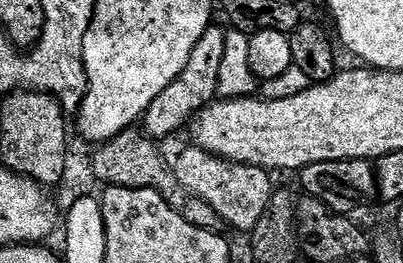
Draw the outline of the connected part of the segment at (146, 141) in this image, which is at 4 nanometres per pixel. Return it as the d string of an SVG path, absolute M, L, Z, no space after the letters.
M130 129L119 133L114 139L108 139L107 142L100 144L96 148L97 151L93 155L93 175L101 182L101 185L111 187L134 187L135 189L155 189L163 197L163 201L167 201L167 205L171 205L171 209L175 209L187 221L191 221L191 225L199 225L199 229L207 229L208 231L220 232L223 227L221 214L217 212L207 201L197 198L196 195L190 195L186 187L179 181L179 177L171 166L170 160L165 160L165 155L160 151L158 144L150 139L141 129Z

